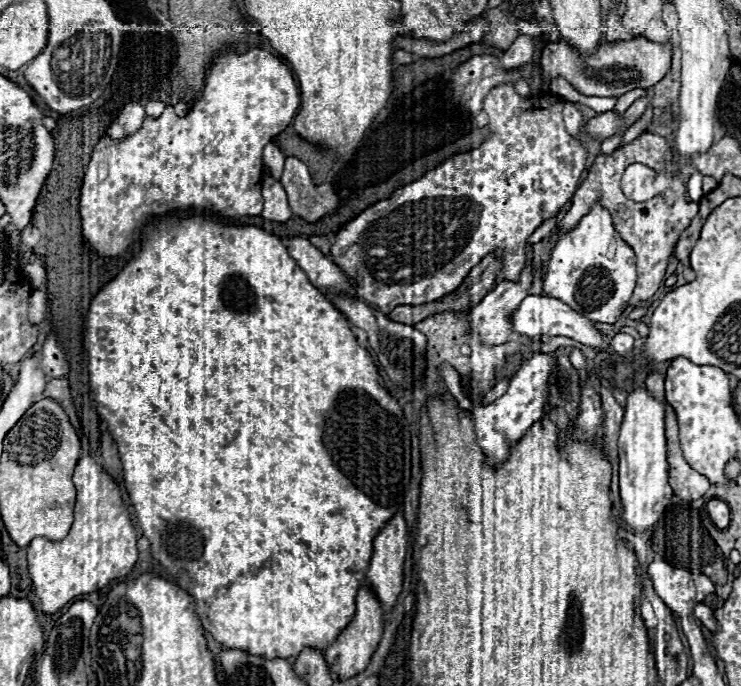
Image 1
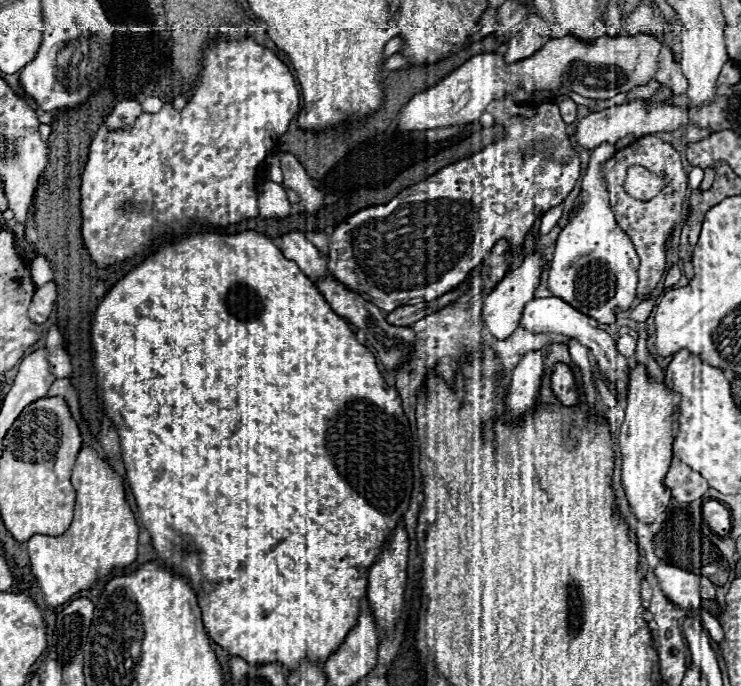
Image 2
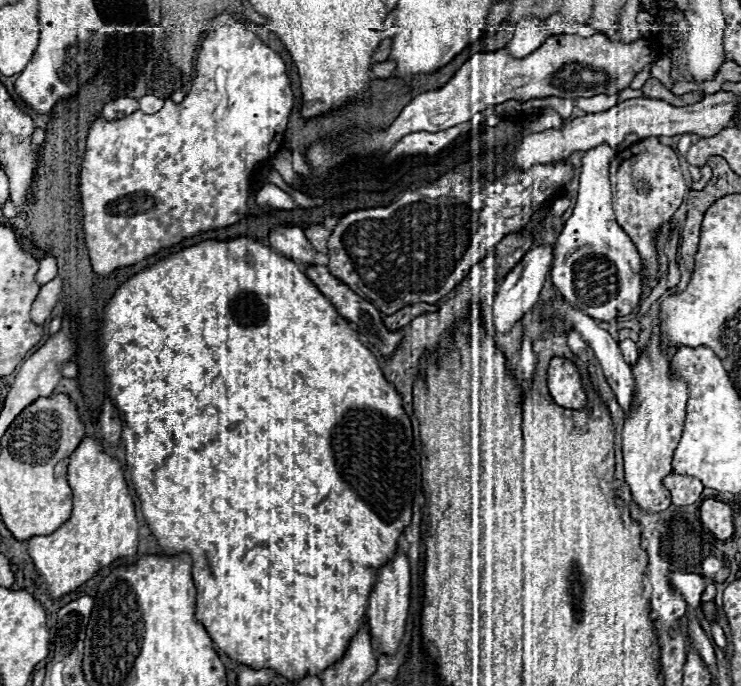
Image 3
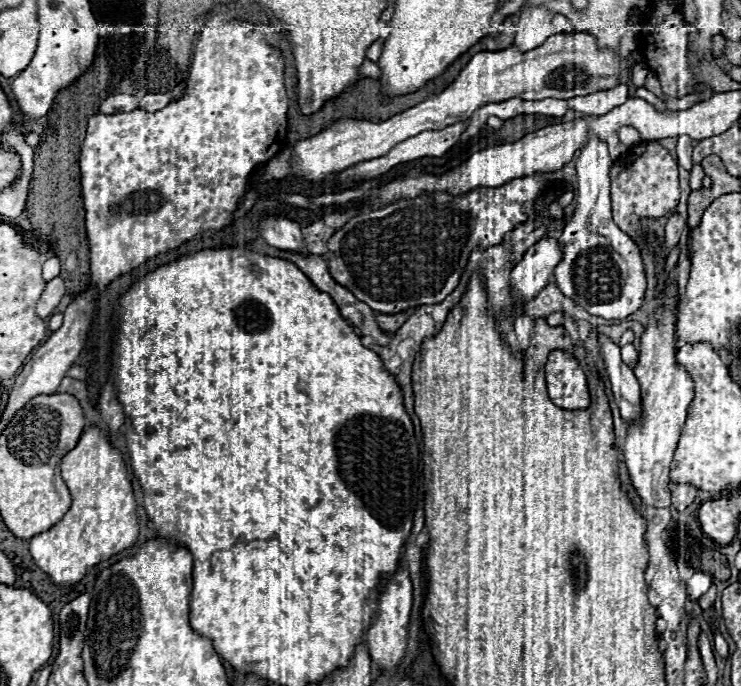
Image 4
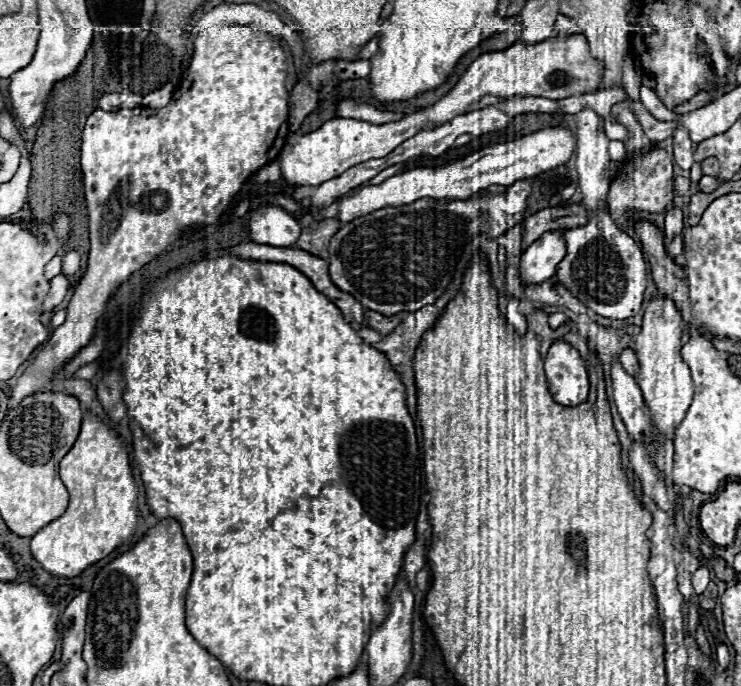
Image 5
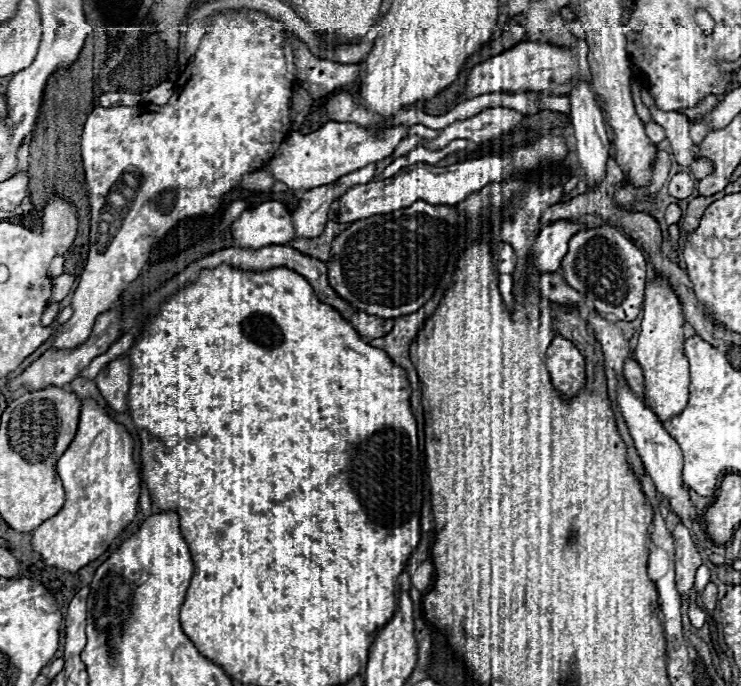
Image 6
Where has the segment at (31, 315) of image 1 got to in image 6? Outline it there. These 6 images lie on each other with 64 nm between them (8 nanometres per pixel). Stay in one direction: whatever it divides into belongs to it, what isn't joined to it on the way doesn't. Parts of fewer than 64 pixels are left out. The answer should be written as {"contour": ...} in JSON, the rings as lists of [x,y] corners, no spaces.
{"contour":[[[64,272],[62,276],[56,276],[52,282],[54,282],[54,288],[52,288],[52,298],[50,302],[60,302],[72,288],[74,280],[78,278],[78,272]]]}

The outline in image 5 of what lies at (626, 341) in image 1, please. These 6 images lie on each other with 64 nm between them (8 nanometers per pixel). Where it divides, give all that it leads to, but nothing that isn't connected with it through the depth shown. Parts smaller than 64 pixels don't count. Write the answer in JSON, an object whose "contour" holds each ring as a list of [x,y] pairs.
{"contour":[[[626,348],[626,350],[620,354],[620,364],[622,364],[622,368],[624,368],[632,378],[638,378],[640,366],[638,366],[638,358],[636,358],[634,350]]]}

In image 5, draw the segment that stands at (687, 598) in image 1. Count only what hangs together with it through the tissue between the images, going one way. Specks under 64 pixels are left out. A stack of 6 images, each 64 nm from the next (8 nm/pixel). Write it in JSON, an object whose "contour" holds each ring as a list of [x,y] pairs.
{"contour":[[[700,566],[700,568],[696,570],[696,574],[692,576],[694,592],[696,592],[696,594],[702,594],[702,592],[706,590],[708,582],[710,582],[710,572],[708,572],[708,568],[706,568],[706,566]]]}

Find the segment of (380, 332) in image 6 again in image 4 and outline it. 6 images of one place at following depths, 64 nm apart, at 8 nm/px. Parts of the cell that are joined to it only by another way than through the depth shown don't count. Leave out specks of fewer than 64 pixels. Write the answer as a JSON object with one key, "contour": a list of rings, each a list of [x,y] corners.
{"contour":[[[398,312],[398,314],[378,314],[376,316],[376,324],[380,326],[380,330],[382,332],[386,332],[386,334],[394,334],[406,320],[408,320],[408,316],[410,316],[412,312]]]}

